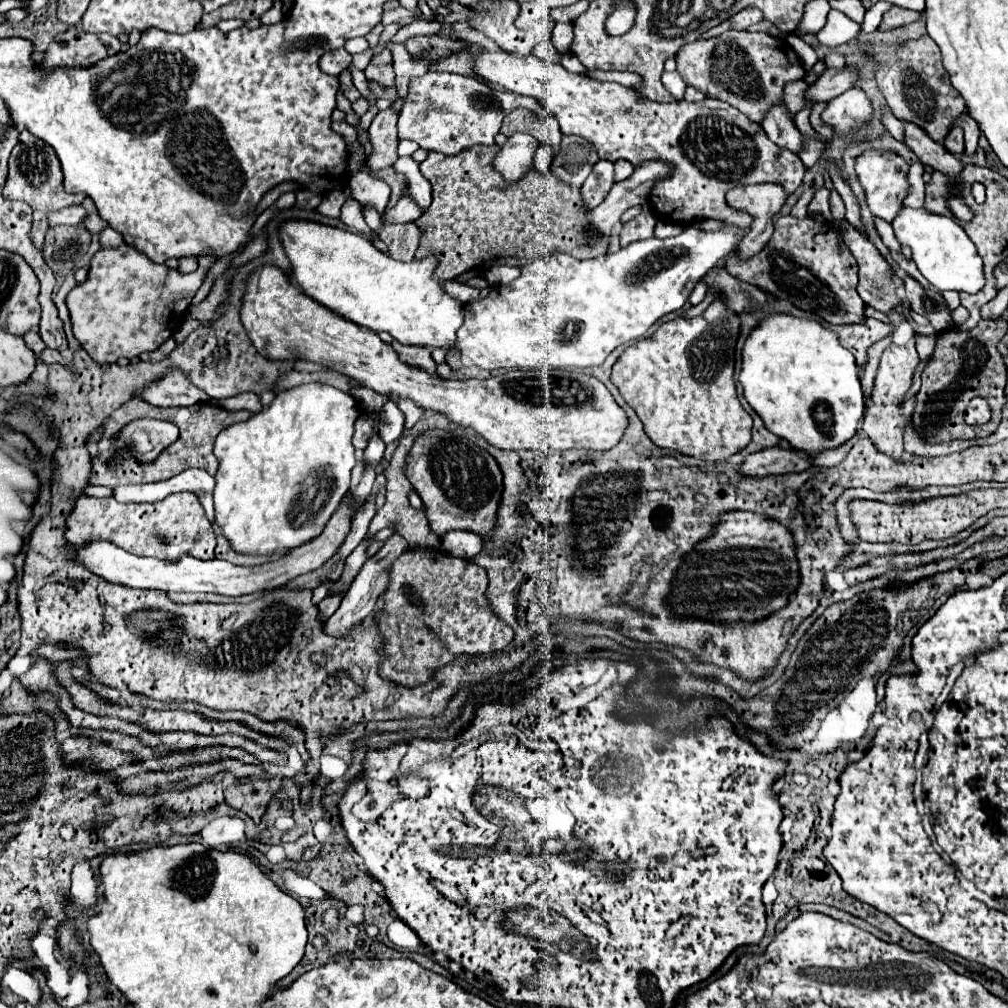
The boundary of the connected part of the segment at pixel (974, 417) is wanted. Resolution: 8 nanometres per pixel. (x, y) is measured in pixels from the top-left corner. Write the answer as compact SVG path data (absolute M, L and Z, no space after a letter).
M973 397L965 409L965 422L969 425L983 425L991 419L991 409L983 397Z

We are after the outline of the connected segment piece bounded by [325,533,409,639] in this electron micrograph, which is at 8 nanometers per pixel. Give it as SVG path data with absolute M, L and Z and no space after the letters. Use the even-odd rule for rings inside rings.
M395 533L391 539L385 541L385 545L371 557L367 559L367 563L363 565L363 569L359 571L359 575L355 577L349 593L343 597L339 609L335 611L335 615L329 617L329 621L325 623L325 633L331 635L331 637L349 637L351 635L351 629L355 625L359 625L361 621L365 621L367 617L371 617L377 609L379 609L379 593L383 593L383 565L387 565L387 561L393 561L395 557L399 557L399 553L403 553L403 549L407 549L407 541Z

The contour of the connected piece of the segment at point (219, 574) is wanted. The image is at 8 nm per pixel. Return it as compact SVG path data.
M349 495L343 497L339 509L333 513L333 517L327 521L323 533L315 541L303 545L303 549L295 549L289 555L279 557L277 561L269 561L259 567L237 567L237 565L221 561L221 559L201 561L195 557L181 557L177 561L161 561L161 559L151 559L151 557L137 557L137 555L131 555L131 553L119 549L117 545L113 545L109 541L89 541L85 545L67 545L67 549L71 549L75 553L75 561L83 563L93 575L101 577L107 583L129 585L135 589L191 591L191 593L217 593L217 595L227 595L227 597L239 597L239 595L255 593L261 589L281 587L287 581L291 581L291 577L315 571L325 561L329 561L343 545L343 541L351 529L351 521L357 515L357 511L363 507L363 503L365 501L355 505L355 499L351 499Z

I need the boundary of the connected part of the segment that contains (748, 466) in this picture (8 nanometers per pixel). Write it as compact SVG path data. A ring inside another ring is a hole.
M769 447L769 449L757 451L753 455L747 455L739 467L739 473L743 477L765 479L771 475L801 473L809 467L811 467L811 461L805 459L801 453L795 453L793 449Z

